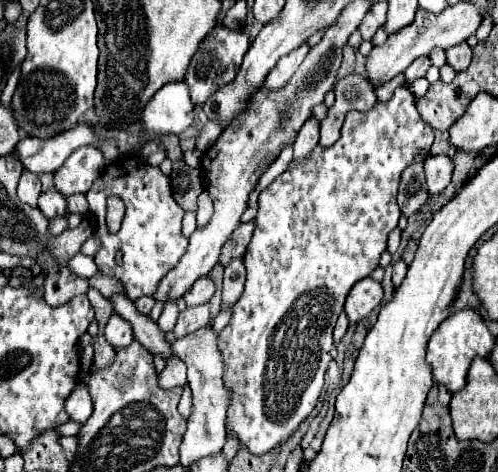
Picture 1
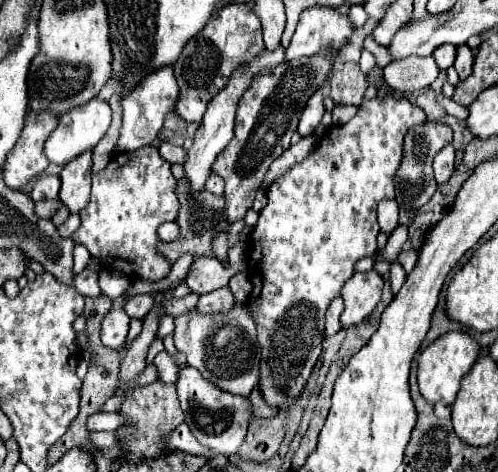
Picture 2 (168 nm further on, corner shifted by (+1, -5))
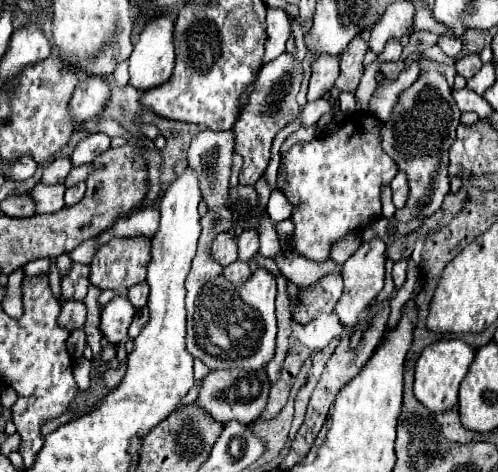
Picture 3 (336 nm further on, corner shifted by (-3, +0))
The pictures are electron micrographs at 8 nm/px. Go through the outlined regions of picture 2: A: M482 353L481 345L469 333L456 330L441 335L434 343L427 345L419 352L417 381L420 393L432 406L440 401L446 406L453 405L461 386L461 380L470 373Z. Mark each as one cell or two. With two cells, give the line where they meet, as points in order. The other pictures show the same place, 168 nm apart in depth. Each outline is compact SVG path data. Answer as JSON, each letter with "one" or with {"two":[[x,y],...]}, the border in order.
{"A":"one"}

